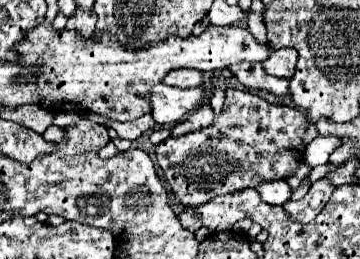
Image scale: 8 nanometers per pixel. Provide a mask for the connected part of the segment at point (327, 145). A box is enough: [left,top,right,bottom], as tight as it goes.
[305,135,341,167]

